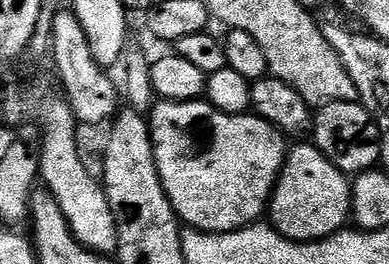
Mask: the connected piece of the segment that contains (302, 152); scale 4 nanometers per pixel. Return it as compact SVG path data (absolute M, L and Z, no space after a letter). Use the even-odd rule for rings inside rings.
M292 144L269 202L269 221L274 229L291 241L320 241L344 228L350 215L348 174L342 173L315 144Z

